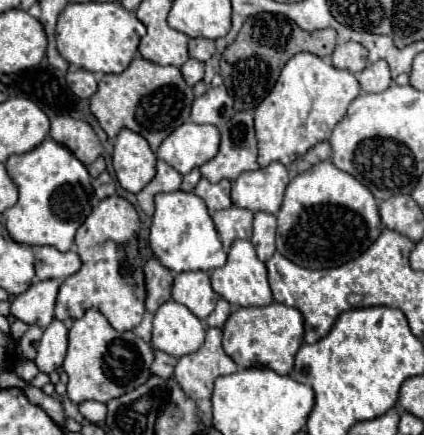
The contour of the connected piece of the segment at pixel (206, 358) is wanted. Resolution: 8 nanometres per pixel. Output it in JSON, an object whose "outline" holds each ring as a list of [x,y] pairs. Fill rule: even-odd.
{"outline":[[[208,328],[202,348],[190,356],[178,358],[174,378],[186,394],[194,400],[202,400],[212,396],[212,386],[218,376],[234,374],[236,368],[234,360],[222,350],[222,330]]]}

